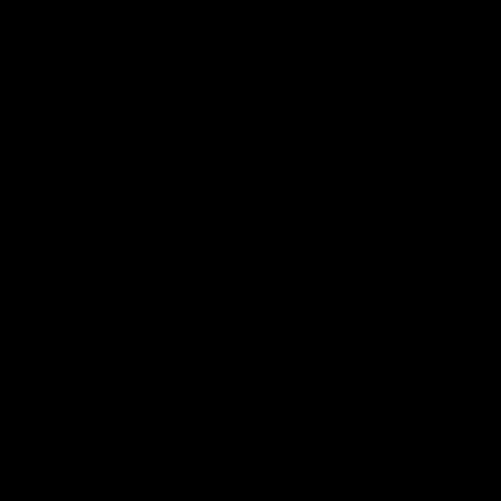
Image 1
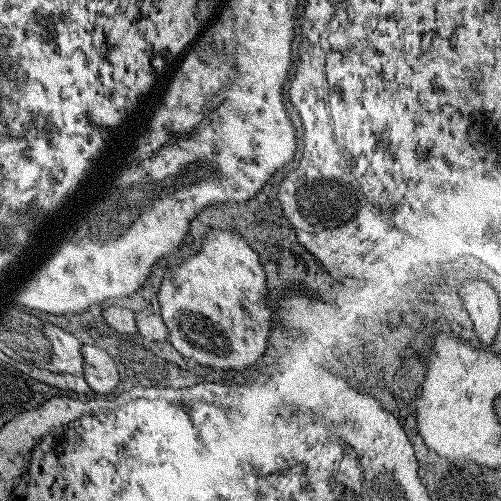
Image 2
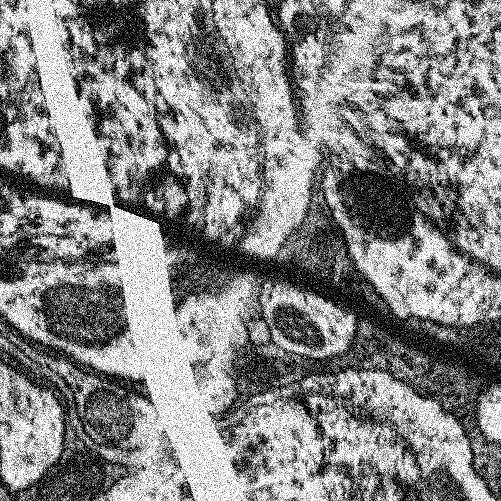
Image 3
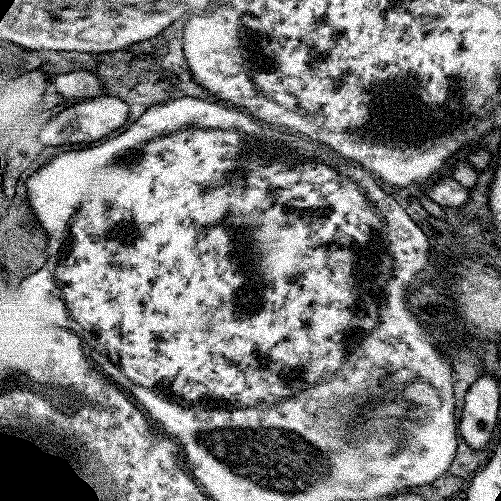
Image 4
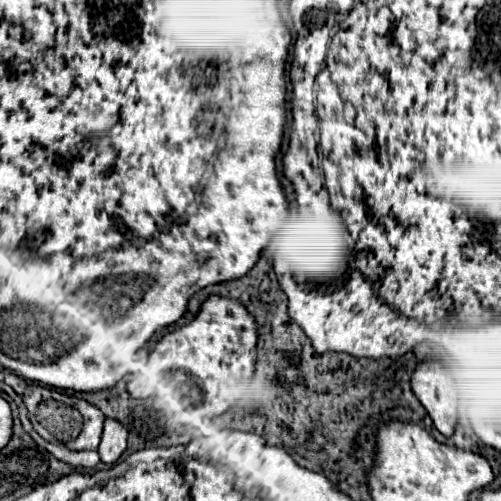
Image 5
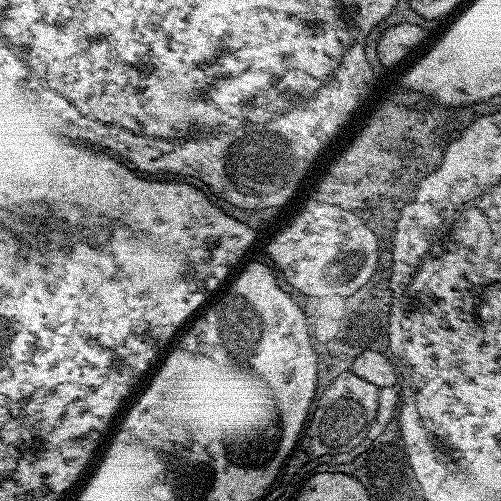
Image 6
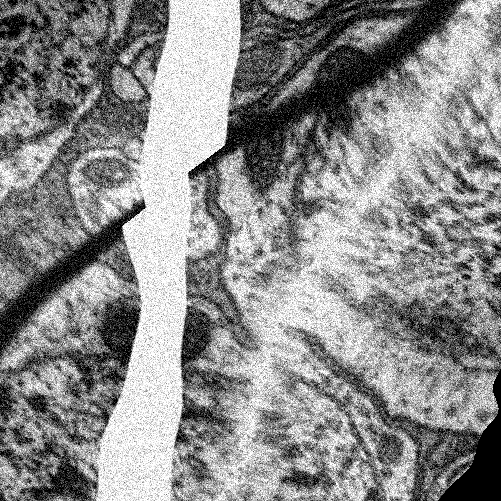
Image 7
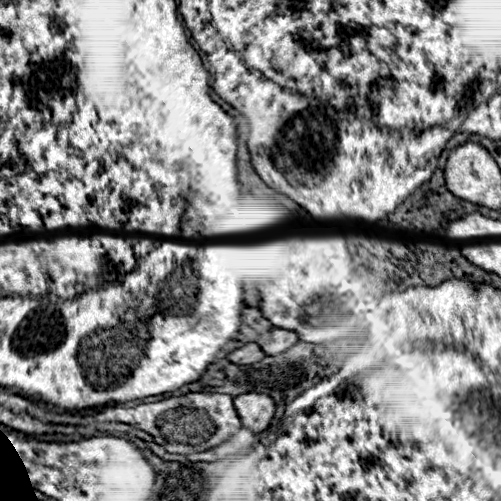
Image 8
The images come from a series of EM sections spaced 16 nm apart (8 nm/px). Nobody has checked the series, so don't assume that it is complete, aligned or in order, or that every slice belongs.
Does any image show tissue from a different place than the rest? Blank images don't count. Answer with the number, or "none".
4

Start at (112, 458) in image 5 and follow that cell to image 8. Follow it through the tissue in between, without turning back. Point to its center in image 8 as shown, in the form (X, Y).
(257, 408)

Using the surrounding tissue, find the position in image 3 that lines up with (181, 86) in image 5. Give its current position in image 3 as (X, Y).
(203, 89)

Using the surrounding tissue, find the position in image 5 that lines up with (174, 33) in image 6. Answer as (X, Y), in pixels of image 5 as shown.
(412, 181)

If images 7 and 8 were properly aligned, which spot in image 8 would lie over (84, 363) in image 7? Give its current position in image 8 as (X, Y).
(370, 112)

